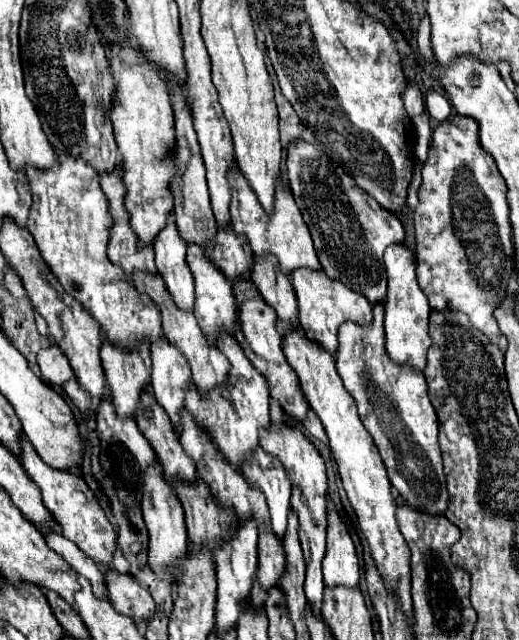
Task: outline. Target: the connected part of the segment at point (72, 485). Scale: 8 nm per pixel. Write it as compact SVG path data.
M21 435L19 461L21 461L23 469L27 471L29 479L33 483L37 483L37 487L41 489L43 505L49 509L53 519L59 523L63 535L69 537L69 541L73 541L83 553L93 557L93 561L97 561L103 567L109 567L113 561L113 549L117 545L115 543L117 535L115 535L111 523L107 521L101 505L97 503L93 491L87 487L87 483L71 471L53 469L51 465L45 465L45 461L37 455L37 451L33 449L33 445L29 443L29 439L25 435Z

